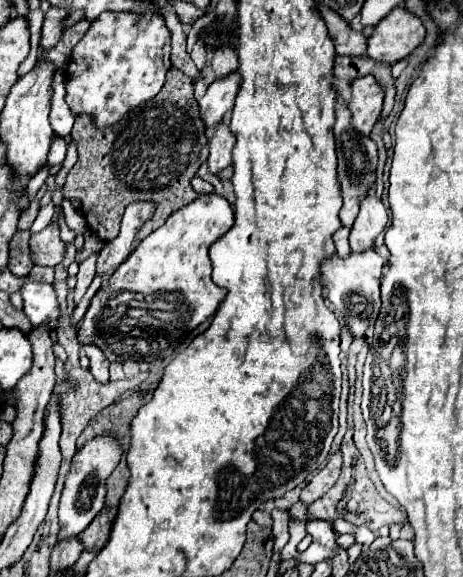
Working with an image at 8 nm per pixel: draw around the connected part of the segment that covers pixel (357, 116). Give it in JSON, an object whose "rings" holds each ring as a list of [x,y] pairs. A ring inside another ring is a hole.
{"rings":[[[364,76],[354,80],[352,84],[352,100],[348,104],[352,112],[352,126],[362,132],[370,134],[374,124],[380,118],[382,112],[382,100],[384,100],[384,90],[382,86],[374,80],[374,76]]]}

